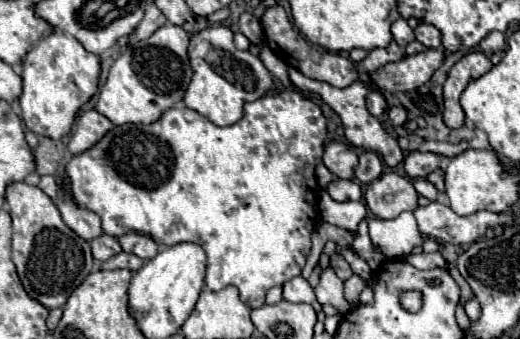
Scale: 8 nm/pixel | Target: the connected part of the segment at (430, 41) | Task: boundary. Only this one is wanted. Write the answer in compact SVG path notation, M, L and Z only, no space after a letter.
M418 24L418 28L414 32L416 32L416 40L420 44L424 44L426 48L442 46L442 34L438 28L434 28L430 24Z

